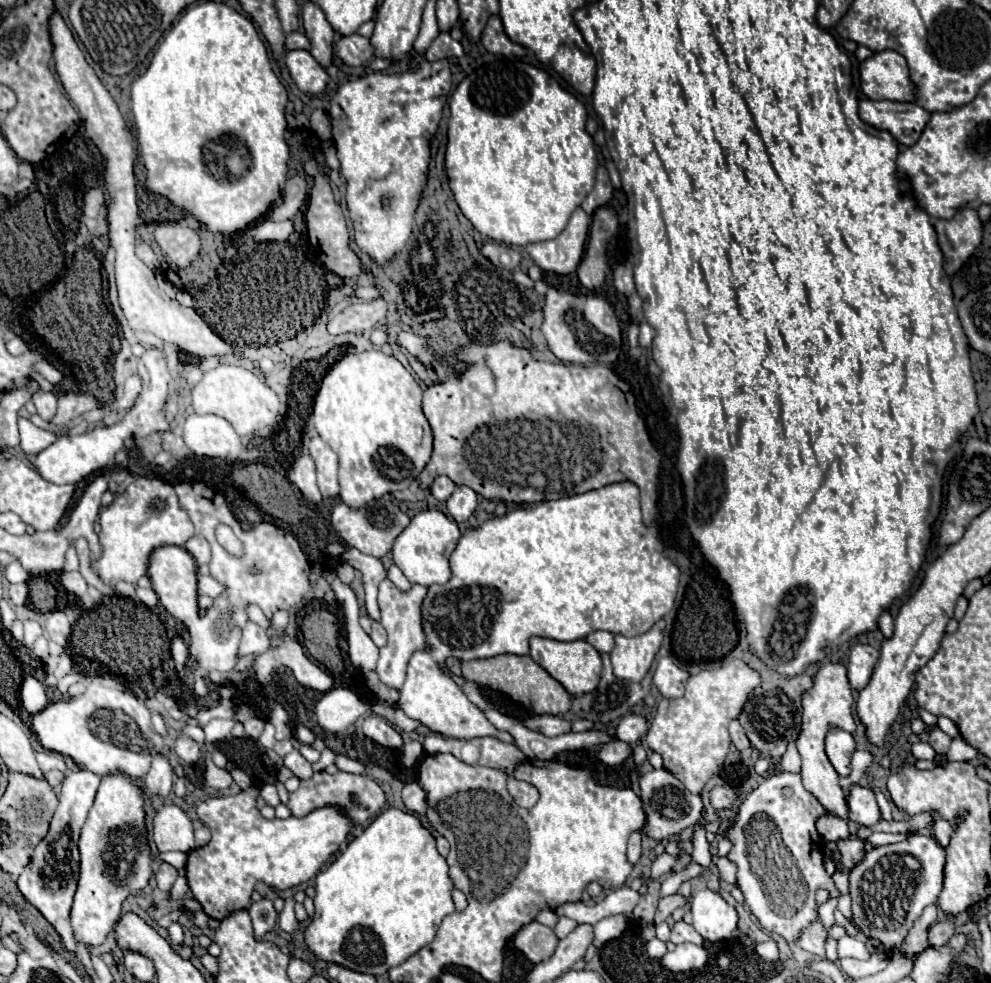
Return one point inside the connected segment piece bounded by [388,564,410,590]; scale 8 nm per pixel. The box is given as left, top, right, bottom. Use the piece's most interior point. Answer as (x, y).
(394, 574)

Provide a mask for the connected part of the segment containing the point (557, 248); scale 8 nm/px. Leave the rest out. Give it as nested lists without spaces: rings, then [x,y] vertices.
[[[576,208],[566,230],[558,238],[528,244],[526,252],[544,272],[572,274],[576,272],[582,260],[584,244],[588,238],[588,226],[590,226],[588,214],[582,208]]]

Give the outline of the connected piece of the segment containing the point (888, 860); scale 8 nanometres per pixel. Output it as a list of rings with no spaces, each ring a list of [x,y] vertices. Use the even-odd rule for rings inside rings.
[[[912,834],[902,842],[888,844],[866,852],[864,860],[852,868],[850,898],[852,898],[852,924],[866,938],[880,940],[886,950],[898,950],[908,936],[912,924],[930,904],[936,904],[942,890],[946,852],[932,836]],[[904,856],[916,858],[916,864],[904,864]]]

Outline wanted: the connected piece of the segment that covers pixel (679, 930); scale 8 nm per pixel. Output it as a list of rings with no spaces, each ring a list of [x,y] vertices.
[[[676,922],[674,928],[672,928],[672,936],[670,940],[674,944],[682,944],[682,942],[692,942],[692,944],[698,944],[698,946],[704,946],[704,938],[686,922]]]

